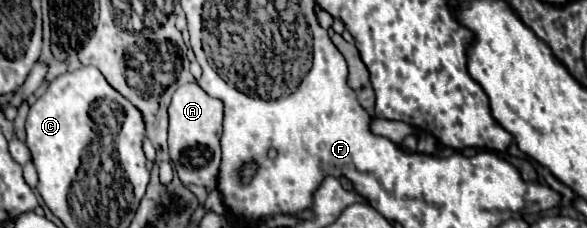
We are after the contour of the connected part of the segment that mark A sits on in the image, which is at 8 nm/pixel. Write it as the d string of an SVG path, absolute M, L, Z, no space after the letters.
M196 82L180 86L168 108L170 126L168 126L168 148L174 170L180 180L196 186L206 186L210 190L216 188L216 174L220 166L220 136L222 136L222 118L224 104L218 98L206 94Z

